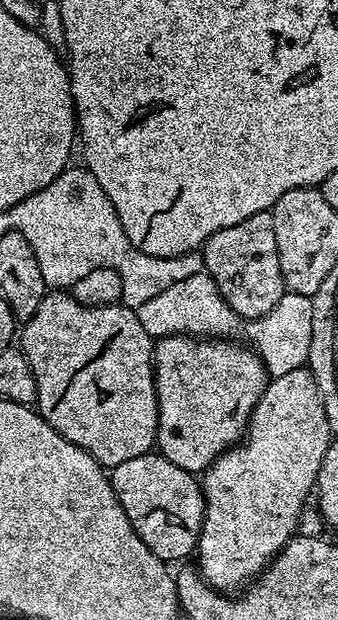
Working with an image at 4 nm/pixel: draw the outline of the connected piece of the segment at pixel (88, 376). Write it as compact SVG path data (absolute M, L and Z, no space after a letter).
M49 291L41 299L41 303L28 321L22 322L21 337L23 342L21 348L27 356L29 367L35 376L37 383L37 412L53 427L53 431L60 433L69 443L81 447L93 459L97 459L104 467L114 467L121 463L126 463L128 459L137 459L137 455L145 455L156 448L156 437L158 435L158 397L155 390L155 366L153 364L153 339L141 327L141 319L138 312L128 309L126 305L82 305L77 303L77 299L72 297L67 291Z

